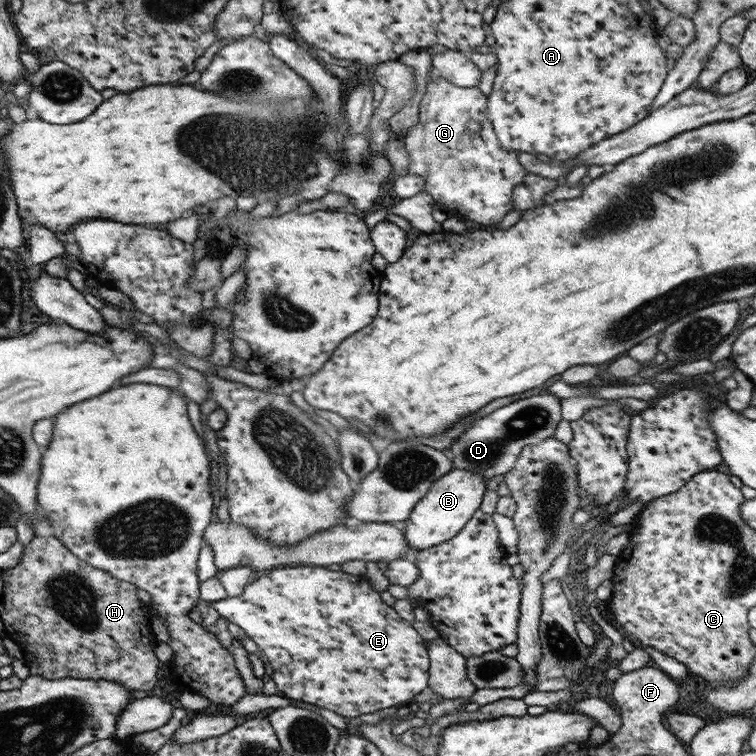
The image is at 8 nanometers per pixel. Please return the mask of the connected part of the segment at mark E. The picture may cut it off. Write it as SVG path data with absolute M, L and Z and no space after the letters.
M286 566L272 569L253 579L245 586L244 592L240 596L226 597L225 599L211 603L211 606L228 622L234 623L244 629L246 636L256 642L263 659L272 666L273 674L271 680L276 683L282 695L310 704L315 704L326 710L333 710L336 714L348 720L358 720L362 714L372 714L390 706L401 706L413 701L413 698L429 686L430 658L428 658L426 641L414 629L410 622L400 618L393 607L385 604L380 597L380 593L370 586L369 582L360 582L359 575L348 574L342 569L332 571L326 567L318 566Z

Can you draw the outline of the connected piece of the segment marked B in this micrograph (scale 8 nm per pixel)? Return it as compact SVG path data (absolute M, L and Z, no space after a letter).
M453 469L433 483L428 493L416 504L409 518L404 521L403 536L406 545L413 549L412 554L433 548L441 544L448 544L456 537L464 525L480 509L486 483L480 475L468 470Z

